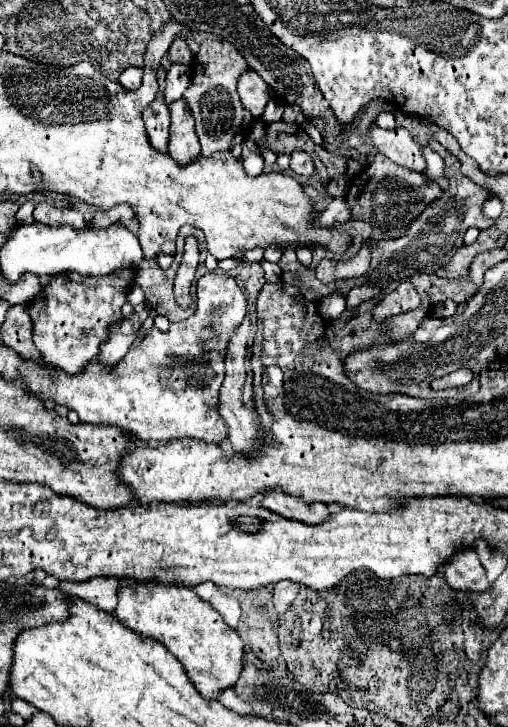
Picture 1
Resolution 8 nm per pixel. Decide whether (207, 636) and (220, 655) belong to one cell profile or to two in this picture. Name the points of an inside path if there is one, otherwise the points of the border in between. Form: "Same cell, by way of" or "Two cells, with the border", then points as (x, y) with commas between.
Same cell, by way of (217, 645)

